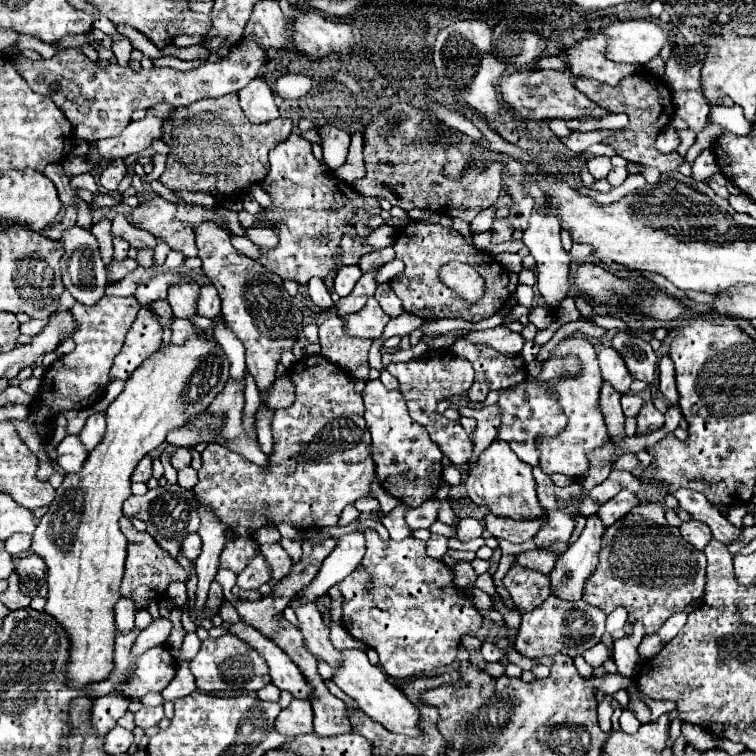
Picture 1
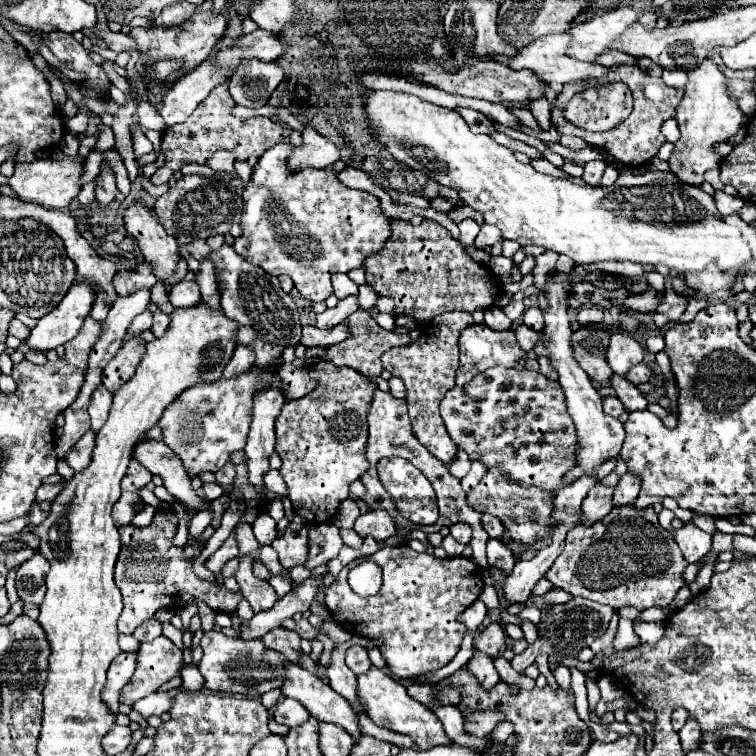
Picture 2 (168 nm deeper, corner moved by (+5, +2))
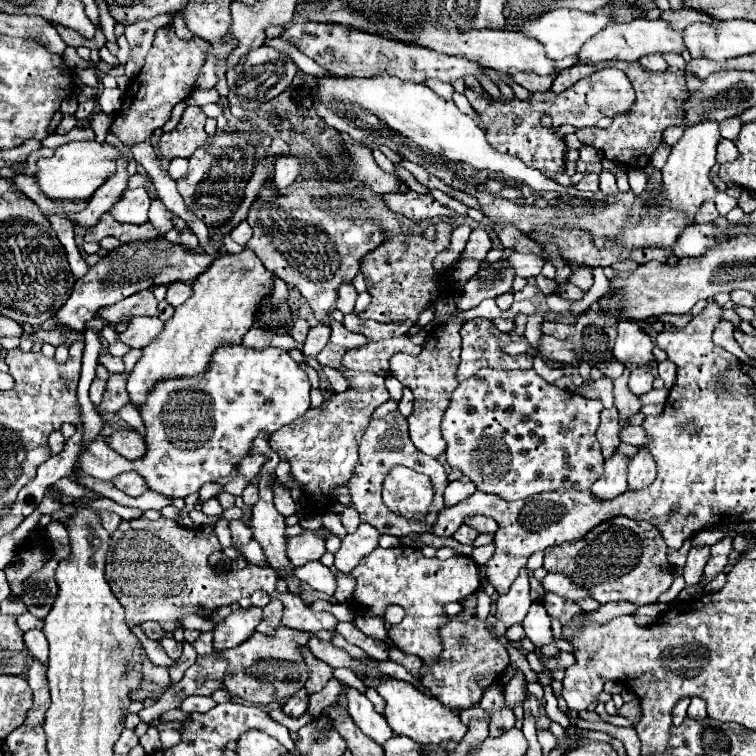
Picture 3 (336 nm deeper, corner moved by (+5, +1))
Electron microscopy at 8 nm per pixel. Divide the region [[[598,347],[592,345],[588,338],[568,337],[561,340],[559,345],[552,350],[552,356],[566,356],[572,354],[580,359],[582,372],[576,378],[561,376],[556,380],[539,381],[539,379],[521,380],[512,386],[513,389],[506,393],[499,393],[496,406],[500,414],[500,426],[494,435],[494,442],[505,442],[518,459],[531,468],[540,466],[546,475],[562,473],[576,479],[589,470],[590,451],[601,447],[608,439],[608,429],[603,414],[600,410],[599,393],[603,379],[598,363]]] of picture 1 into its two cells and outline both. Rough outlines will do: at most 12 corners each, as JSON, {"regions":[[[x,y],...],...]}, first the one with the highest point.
{"regions":[[[568,337],[552,356],[580,359],[550,380],[567,426],[541,438],[540,468],[576,479],[608,439],[598,347]],[[521,380],[499,393],[505,442],[531,468],[541,438],[556,438],[568,417],[550,382]]]}

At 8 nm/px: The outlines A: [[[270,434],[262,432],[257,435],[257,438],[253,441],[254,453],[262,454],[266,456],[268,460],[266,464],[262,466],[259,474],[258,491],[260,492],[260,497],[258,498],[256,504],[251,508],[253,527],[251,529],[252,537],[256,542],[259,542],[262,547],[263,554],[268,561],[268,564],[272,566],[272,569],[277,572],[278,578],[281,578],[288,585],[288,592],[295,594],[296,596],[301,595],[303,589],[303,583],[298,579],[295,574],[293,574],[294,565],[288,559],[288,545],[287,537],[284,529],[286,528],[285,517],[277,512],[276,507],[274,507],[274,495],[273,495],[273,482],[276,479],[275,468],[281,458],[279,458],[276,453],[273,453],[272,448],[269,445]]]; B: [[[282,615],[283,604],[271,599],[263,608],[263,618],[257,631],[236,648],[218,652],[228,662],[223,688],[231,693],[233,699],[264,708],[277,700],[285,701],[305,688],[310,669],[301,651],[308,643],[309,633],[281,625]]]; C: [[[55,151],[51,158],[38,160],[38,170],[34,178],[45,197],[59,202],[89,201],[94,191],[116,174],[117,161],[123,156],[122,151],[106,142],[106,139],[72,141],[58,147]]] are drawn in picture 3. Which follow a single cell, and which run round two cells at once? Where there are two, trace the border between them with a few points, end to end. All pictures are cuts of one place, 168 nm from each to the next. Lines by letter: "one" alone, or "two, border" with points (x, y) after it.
A: one
B: two, border (280, 624), (273, 635), (265, 635), (256, 631)
C: one

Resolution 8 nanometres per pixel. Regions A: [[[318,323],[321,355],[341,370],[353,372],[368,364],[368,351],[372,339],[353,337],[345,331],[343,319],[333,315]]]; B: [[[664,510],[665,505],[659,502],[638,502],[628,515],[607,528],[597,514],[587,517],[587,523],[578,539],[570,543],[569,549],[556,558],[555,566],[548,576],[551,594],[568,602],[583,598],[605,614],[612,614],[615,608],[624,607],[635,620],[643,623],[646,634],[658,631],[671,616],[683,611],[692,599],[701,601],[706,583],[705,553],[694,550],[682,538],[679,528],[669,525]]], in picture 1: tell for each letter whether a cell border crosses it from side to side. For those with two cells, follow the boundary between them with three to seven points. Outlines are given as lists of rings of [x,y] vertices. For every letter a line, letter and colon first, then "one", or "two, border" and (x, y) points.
A: one
B: two, border (606, 528), (601, 536), (596, 568), (582, 586), (582, 597)

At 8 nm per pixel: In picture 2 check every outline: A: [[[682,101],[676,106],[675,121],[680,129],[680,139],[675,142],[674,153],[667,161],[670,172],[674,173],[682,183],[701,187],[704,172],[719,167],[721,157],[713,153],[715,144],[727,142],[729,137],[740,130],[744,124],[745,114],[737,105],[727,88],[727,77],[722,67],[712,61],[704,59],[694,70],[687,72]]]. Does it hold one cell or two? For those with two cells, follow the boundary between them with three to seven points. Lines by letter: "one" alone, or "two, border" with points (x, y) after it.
A: one

